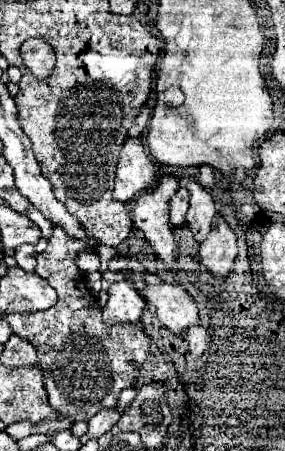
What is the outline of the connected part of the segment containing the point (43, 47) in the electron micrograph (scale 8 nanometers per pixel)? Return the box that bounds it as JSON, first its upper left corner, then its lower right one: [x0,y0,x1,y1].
[20,39,54,79]

